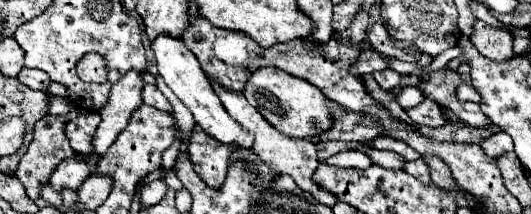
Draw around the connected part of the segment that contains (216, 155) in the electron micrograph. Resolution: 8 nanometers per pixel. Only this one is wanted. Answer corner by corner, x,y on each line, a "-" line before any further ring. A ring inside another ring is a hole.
200,126
194,128
192,138
188,142
188,154
190,154
192,168
214,190
220,190
220,186
224,184
226,170
228,170
228,158
232,152
234,152
234,146
214,142
214,138
204,134

